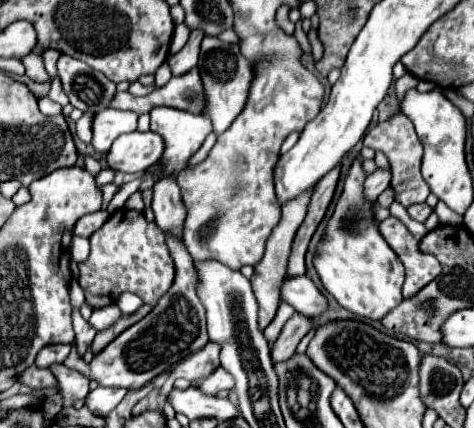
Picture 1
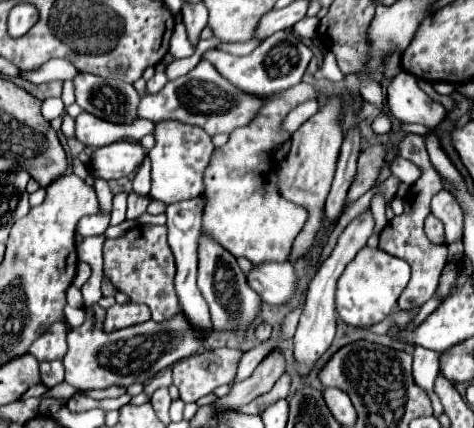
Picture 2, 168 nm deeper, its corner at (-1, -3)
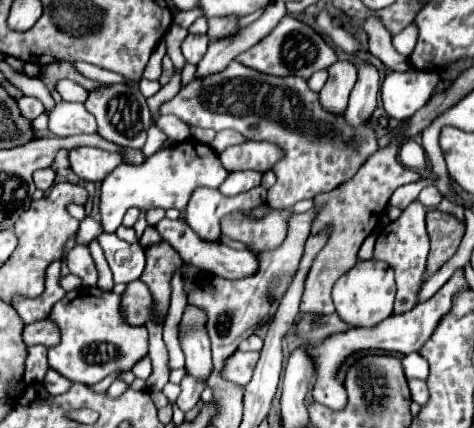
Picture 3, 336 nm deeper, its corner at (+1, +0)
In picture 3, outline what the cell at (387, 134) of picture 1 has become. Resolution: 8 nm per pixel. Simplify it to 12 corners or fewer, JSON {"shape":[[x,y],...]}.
{"shape":[[411,202],[377,236],[389,262],[395,312],[417,304],[429,254],[425,212]]}

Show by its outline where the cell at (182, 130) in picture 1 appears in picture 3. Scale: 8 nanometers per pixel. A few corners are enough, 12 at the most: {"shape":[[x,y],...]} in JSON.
{"shape":[[195,140],[101,182],[103,232],[129,208],[185,210],[227,170]]}

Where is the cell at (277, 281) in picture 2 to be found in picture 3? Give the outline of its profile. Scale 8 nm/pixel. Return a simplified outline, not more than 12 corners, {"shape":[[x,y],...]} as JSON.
{"shape":[[181,218],[157,224],[183,262],[229,278],[255,274],[257,256],[203,240]]}

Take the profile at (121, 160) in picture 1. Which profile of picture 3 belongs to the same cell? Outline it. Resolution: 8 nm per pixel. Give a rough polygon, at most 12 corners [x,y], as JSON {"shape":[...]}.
{"shape":[[73,148],[71,170],[101,182],[121,164],[119,154],[101,148]]}

